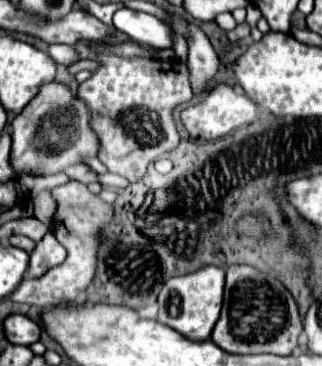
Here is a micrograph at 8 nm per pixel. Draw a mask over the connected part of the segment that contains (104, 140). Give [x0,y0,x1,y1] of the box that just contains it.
[74,40,192,182]

